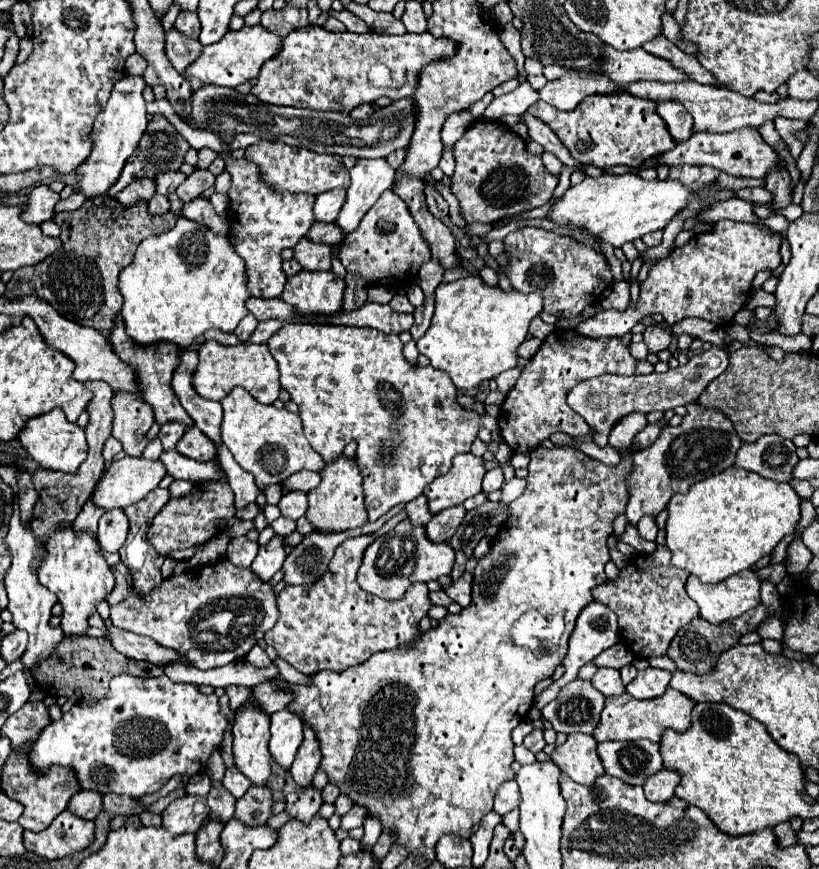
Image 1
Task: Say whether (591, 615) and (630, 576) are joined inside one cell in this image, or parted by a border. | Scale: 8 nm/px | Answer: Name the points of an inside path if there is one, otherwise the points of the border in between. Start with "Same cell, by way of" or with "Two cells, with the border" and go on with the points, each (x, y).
Two cells, with the border (594, 601), (598, 601), (602, 604), (605, 604), (607, 607), (610, 607), (610, 610), (612, 610), (612, 612), (616, 613), (620, 642)

